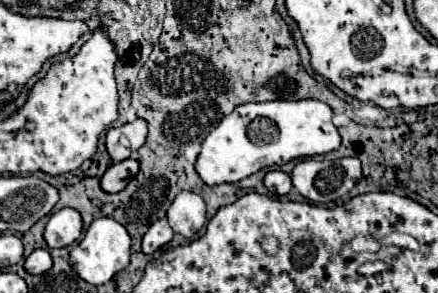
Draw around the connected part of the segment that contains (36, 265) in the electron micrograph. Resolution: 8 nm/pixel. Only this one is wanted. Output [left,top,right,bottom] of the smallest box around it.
[24,249,52,275]

